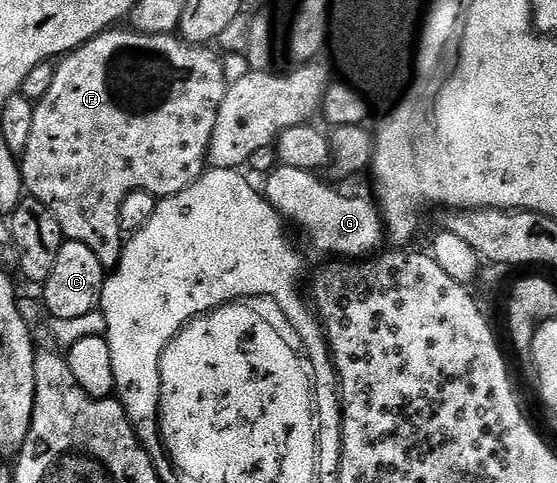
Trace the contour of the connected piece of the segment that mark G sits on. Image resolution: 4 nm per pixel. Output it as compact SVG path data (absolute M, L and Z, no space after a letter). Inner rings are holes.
M278 165L264 182L266 200L279 211L286 223L293 225L294 222L309 237L315 249L329 254L325 256L361 260L382 249L381 241L387 238L387 227L380 209L372 201L369 203L365 198L344 198L335 187L328 186L321 176L303 168Z

